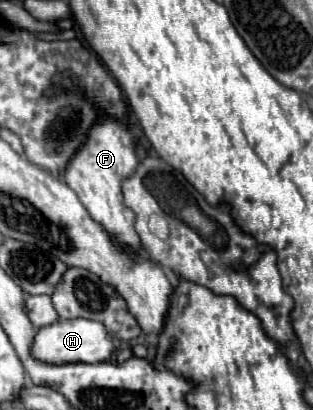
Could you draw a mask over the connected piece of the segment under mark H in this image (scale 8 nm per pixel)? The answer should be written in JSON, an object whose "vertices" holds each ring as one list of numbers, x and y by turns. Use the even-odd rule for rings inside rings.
{"vertices":[[75,318,75,320,57,320,55,324,43,326,37,330,31,348,31,356,39,362,61,366,61,364,95,364,95,362,105,362,113,356,115,352,115,342,111,340,109,332,103,328,103,324,85,320,85,318]]}

